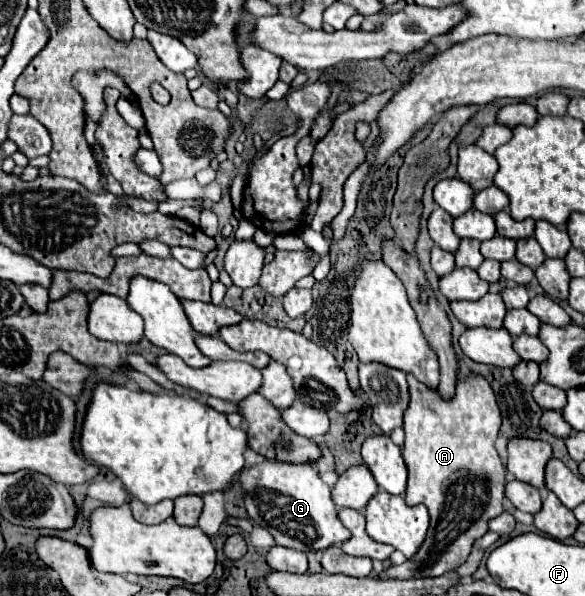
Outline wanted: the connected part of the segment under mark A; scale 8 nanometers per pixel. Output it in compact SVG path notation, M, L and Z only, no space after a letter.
M477 373L459 377L451 399L443 399L437 389L427 389L411 375L407 375L407 383L411 401L403 413L403 459L409 469L405 499L415 499L409 505L425 503L431 525L415 557L401 565L389 565L375 579L439 577L457 569L469 557L473 541L487 533L487 521L503 511L505 467L495 449L501 411L489 381Z

